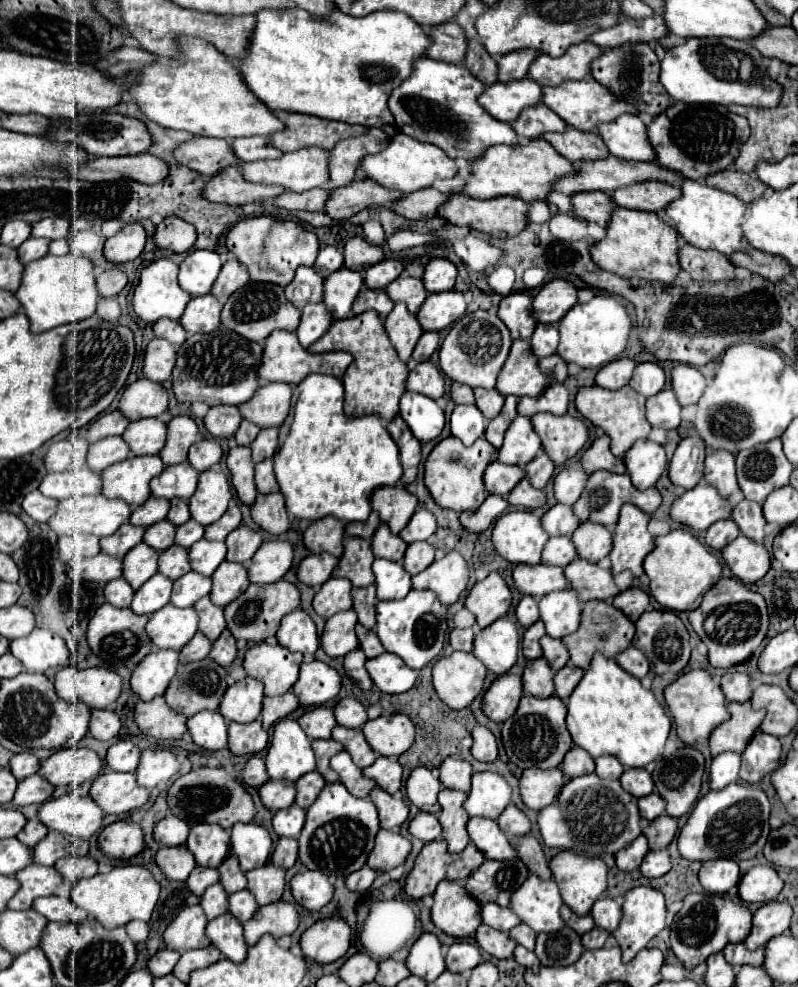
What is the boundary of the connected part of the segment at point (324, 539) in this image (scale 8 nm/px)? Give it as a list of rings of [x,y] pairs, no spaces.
[[[323,517],[313,521],[303,533],[305,547],[311,553],[331,553],[335,557],[343,555],[343,523],[337,517]]]

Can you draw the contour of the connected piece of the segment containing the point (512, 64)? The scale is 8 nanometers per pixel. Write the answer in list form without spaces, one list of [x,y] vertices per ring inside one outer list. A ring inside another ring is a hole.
[[[511,51],[509,55],[497,57],[499,67],[499,81],[513,81],[513,79],[525,79],[529,71],[529,63],[535,59],[535,51]]]

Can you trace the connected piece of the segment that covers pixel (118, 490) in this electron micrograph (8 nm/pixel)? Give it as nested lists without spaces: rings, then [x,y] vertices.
[[[159,455],[129,457],[121,463],[115,463],[101,473],[103,495],[109,499],[121,497],[131,507],[137,507],[149,499],[149,481],[163,469],[165,465]]]

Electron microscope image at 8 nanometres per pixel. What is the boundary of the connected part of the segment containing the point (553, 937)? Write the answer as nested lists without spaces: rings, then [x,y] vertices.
[[[563,927],[557,933],[537,935],[535,955],[539,957],[541,965],[547,965],[547,967],[571,965],[581,957],[583,951],[585,947],[581,943],[581,935],[575,933],[571,927]]]

